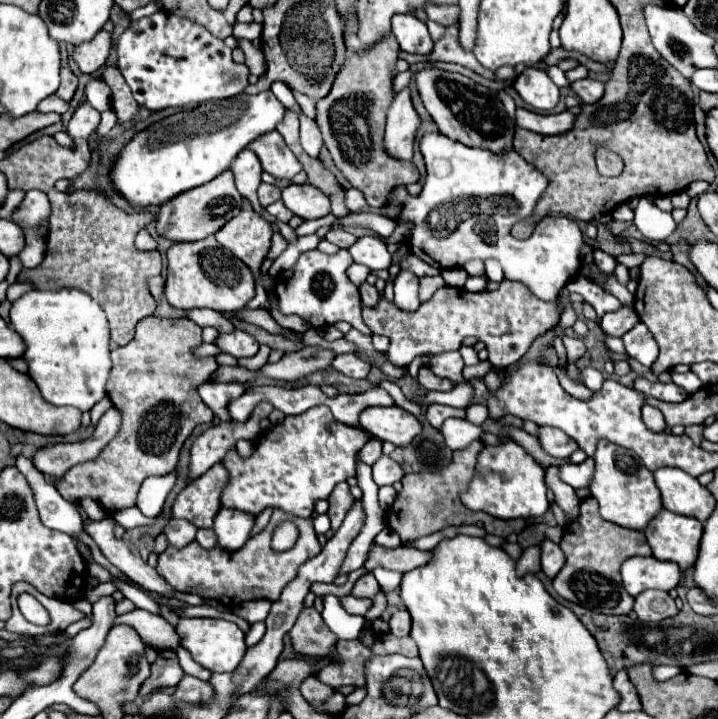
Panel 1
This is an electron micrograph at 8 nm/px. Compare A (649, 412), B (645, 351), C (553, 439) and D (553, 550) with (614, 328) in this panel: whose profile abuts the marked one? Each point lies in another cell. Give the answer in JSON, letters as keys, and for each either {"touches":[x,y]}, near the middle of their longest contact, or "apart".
{"A":"apart","B":{"touches":[629,328]},"C":"apart","D":"apart"}

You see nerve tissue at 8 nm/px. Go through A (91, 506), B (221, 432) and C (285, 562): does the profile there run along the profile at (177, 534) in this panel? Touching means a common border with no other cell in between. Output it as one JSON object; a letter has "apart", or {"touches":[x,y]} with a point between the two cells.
{"A":"apart","B":"apart","C":{"touches":[181,546]}}

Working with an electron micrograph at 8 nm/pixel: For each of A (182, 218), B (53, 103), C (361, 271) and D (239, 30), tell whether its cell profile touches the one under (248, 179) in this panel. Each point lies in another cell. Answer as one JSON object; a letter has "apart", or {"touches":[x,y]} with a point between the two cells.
{"A":{"touches":[236,185]},"B":"apart","C":"apart","D":"apart"}

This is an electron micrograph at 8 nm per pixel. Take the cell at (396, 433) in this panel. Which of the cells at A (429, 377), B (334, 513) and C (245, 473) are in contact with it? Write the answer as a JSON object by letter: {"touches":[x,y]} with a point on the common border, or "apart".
{"A":"apart","B":"apart","C":{"touches":[365,431]}}

